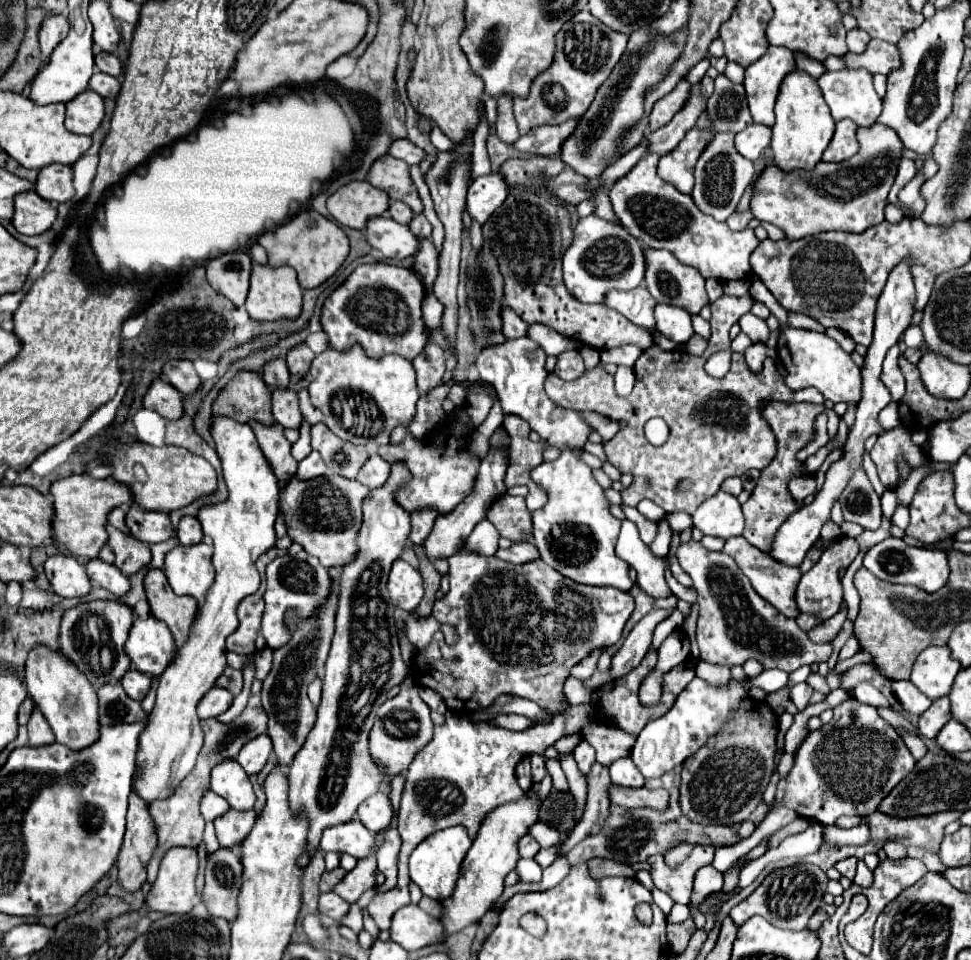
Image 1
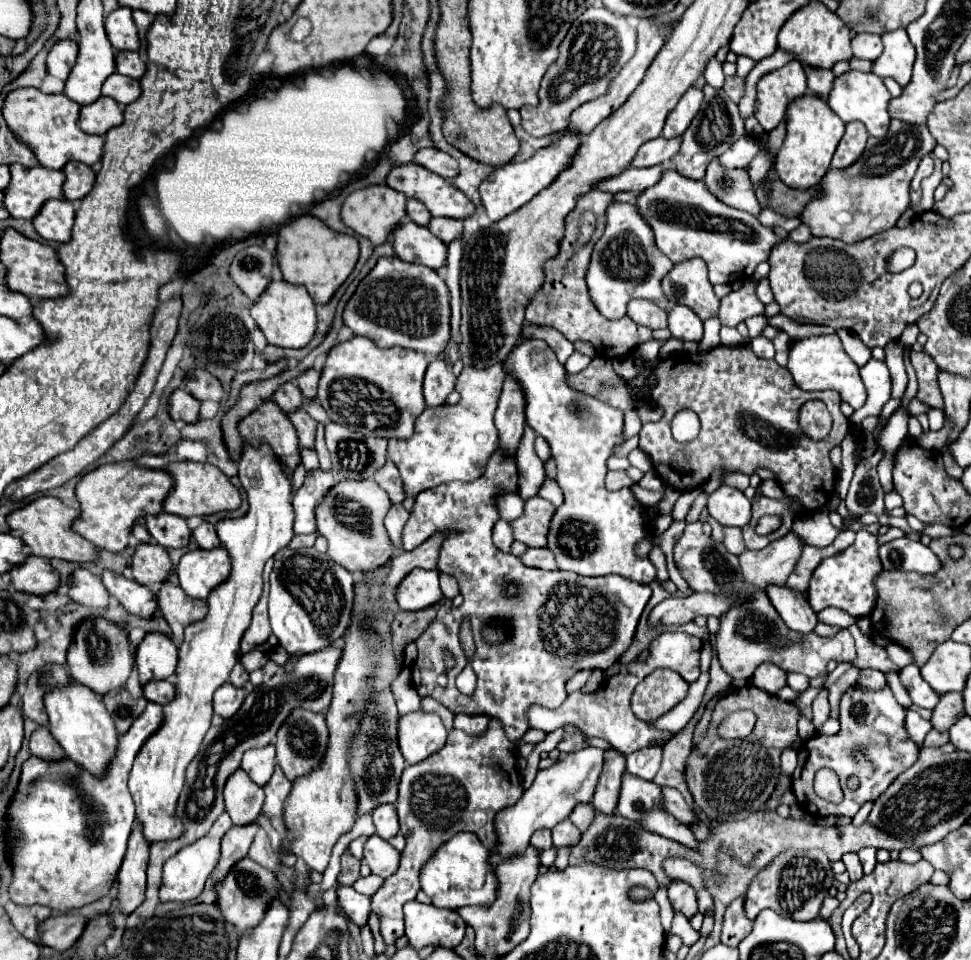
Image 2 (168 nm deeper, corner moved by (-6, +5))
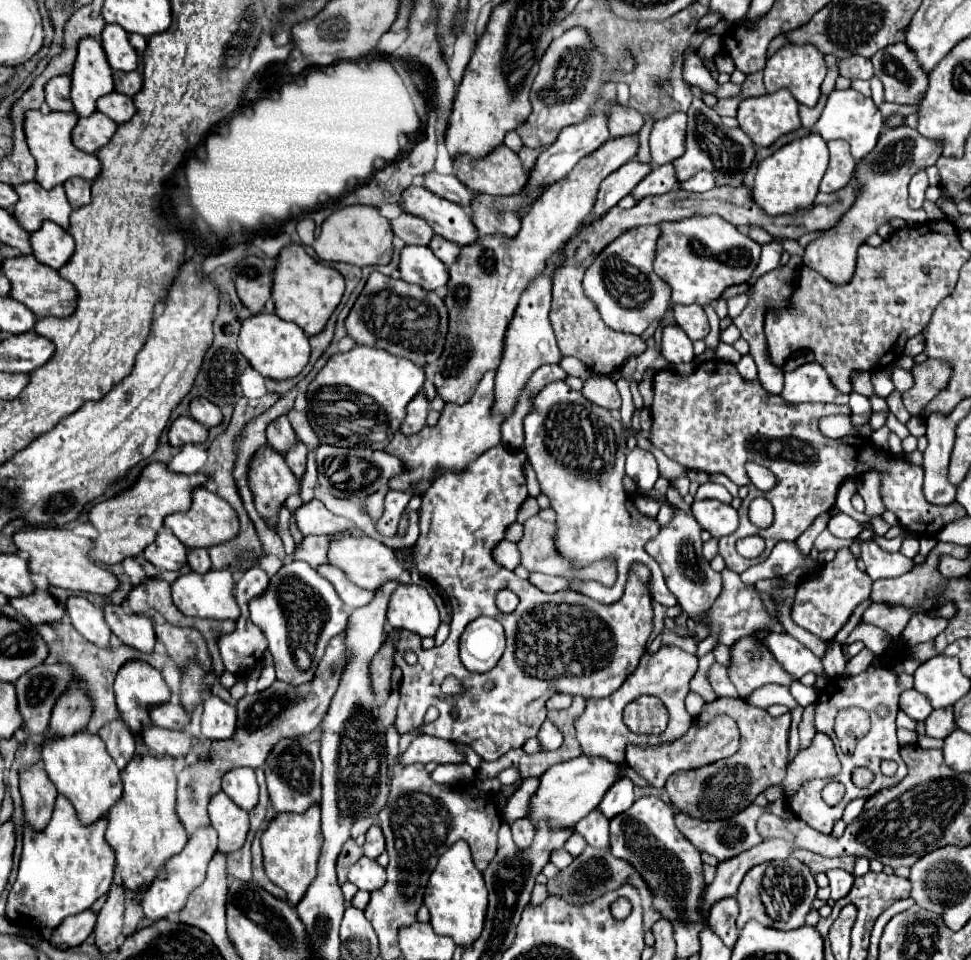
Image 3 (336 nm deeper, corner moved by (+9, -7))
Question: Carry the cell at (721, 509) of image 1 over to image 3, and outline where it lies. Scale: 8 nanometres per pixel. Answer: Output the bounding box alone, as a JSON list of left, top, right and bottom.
[693,500,739,538]

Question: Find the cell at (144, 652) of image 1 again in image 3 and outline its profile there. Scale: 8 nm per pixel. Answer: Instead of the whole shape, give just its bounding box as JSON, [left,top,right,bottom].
[115,660,171,734]

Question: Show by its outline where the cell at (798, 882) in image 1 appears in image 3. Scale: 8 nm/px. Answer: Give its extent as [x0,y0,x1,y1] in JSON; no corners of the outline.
[737,858,817,930]

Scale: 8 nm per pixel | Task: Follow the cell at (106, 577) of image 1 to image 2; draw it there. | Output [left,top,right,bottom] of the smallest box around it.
[102,570,158,620]

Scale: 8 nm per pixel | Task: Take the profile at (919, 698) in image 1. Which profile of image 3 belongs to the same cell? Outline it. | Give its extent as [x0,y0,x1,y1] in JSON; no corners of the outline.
[899,690,933,720]

